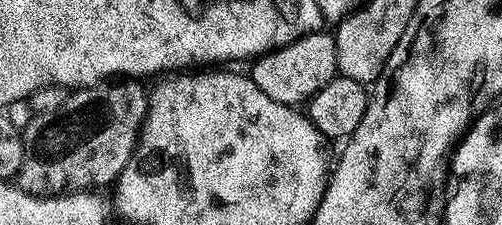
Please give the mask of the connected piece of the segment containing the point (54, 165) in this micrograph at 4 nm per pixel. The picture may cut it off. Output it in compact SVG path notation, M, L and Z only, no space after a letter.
M129 78L124 82L98 82L87 88L79 88L70 91L67 102L63 102L63 106L59 106L59 110L55 110L52 114L43 114L42 116L34 115L33 120L26 128L24 128L24 171L29 171L31 175L37 176L41 171L45 171L49 175L49 185L46 186L44 195L52 198L54 196L63 196L66 194L76 194L79 192L89 192L96 184L112 185L116 181L118 173L121 172L125 163L129 160L129 153L132 152L135 143L135 133L140 129L142 121L145 120L145 111L149 108L149 98L147 88L144 83L138 82L136 79Z

